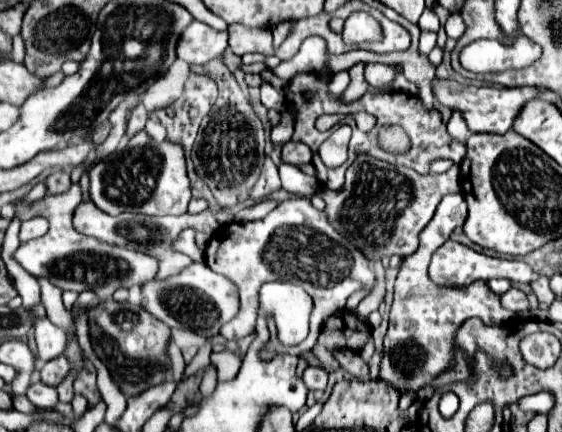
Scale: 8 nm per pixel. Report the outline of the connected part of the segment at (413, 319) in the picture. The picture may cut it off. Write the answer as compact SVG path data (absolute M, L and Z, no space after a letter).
M445 194L437 206L433 220L425 226L419 250L403 258L397 282L395 300L389 316L389 330L383 342L383 358L379 364L379 380L391 384L399 394L419 392L433 378L455 366L455 334L467 318L479 318L487 326L503 324L503 320L513 318L509 310L499 306L499 296L487 286L487 282L477 280L469 286L439 286L431 282L427 268L433 252L445 244L457 226L463 226L467 218L467 202L463 194Z

